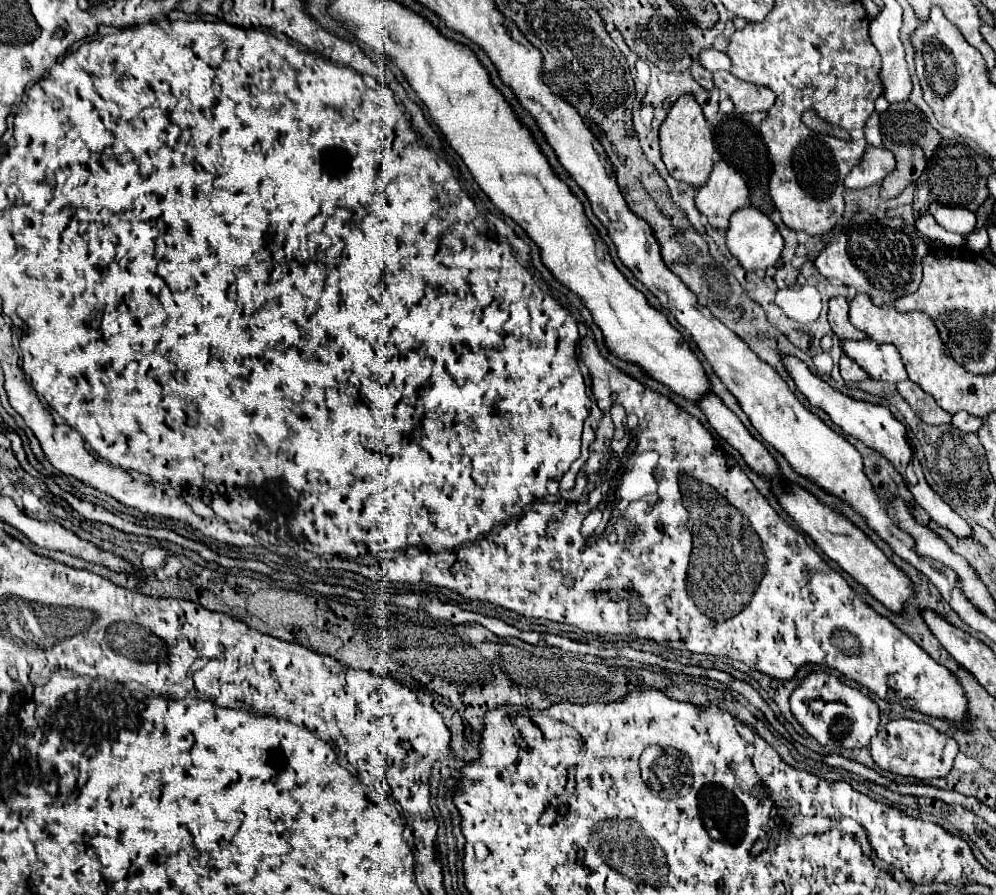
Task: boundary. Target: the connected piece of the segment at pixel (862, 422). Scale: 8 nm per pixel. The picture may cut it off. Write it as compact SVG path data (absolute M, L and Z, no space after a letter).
M791 355L785 357L785 367L791 373L797 389L809 399L811 405L823 409L831 417L831 421L835 425L839 425L847 435L857 437L859 441L863 441L865 445L869 445L871 449L875 449L883 457L887 457L893 463L893 467L905 477L905 469L913 459L913 451L911 451L911 445L907 441L905 425L901 421L897 421L887 407L873 405L873 403L867 403L867 401L855 401L855 399L851 399L843 393L837 393L833 387L829 387L825 381L821 381L817 375L813 375L805 363L801 363L799 359L795 359Z

